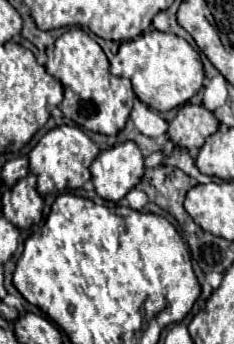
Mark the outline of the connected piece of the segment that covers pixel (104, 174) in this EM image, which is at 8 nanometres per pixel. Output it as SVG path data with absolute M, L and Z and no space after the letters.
M126 141L98 153L90 165L94 191L106 201L120 201L144 175L144 157L136 143Z

